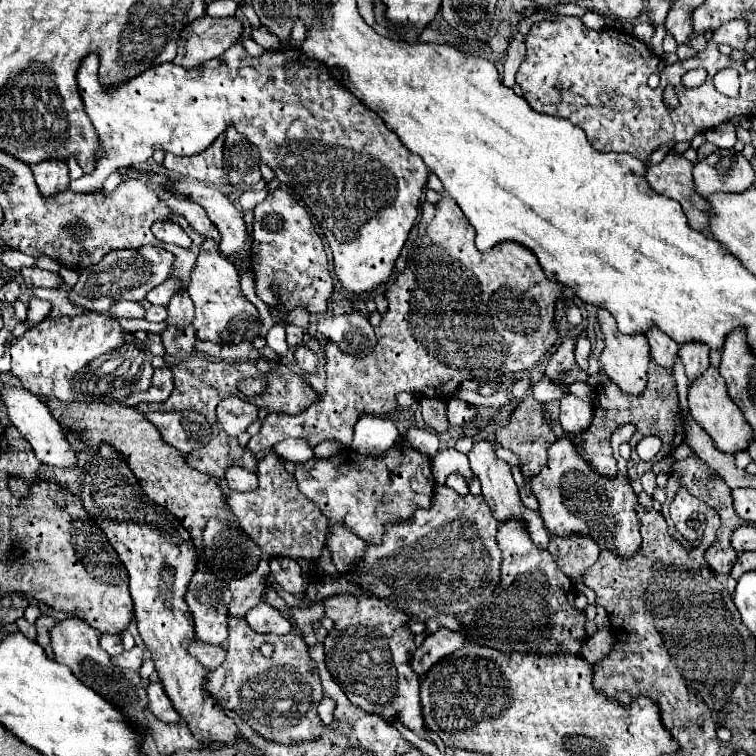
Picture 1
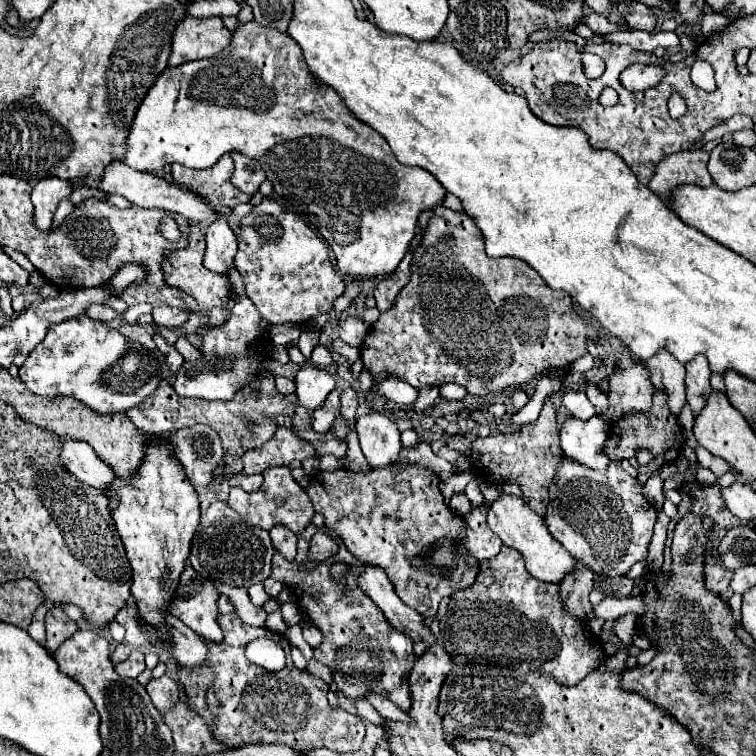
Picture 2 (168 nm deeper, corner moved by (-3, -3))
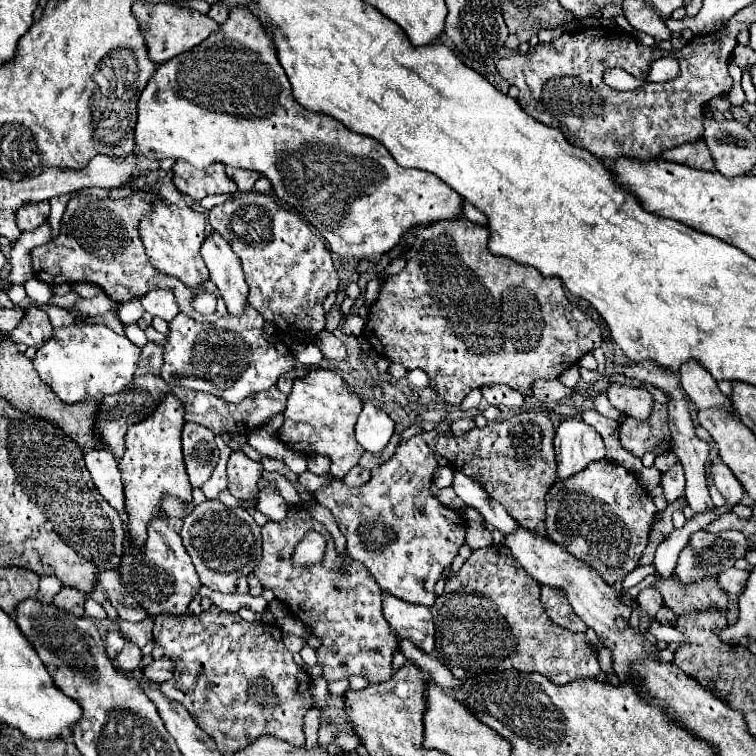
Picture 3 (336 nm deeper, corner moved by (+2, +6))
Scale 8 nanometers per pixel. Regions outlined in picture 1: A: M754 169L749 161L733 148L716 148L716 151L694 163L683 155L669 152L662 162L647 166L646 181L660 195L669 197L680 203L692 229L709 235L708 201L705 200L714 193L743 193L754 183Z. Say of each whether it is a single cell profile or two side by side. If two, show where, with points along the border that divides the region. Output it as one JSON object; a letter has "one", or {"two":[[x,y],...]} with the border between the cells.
{"A":{"two":[[695,163],[692,168],[694,187],[704,198]]}}

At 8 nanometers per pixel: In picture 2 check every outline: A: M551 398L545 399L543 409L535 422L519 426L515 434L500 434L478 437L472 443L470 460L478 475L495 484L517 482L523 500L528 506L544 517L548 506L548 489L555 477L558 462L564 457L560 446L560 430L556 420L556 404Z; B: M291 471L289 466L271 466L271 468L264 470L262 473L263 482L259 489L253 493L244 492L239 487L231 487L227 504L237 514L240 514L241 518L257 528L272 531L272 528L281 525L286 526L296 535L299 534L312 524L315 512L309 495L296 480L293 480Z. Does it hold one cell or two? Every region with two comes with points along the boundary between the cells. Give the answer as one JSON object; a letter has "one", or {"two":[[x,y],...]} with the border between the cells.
{"A":"one","B":"one"}

